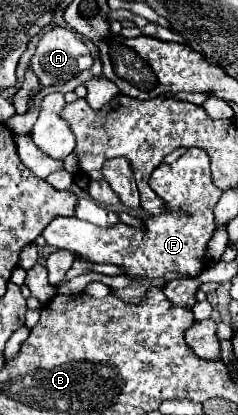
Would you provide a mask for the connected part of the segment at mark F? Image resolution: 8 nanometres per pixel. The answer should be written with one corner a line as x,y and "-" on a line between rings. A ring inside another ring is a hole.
188,148
176,162
160,164
150,176
154,192
164,200
168,214
150,216
144,220
146,232
140,232
132,226
118,224
116,228
100,228
84,220
56,218
52,220
42,236
50,246
70,250
76,256
84,256
98,264
118,264
124,266
128,276
140,280
130,288
112,290
124,302
140,302
144,292
152,286
164,286
162,276
166,272
182,272
188,276
198,276
204,270
204,252
206,244
214,234
214,206
220,198
220,190
210,180
210,158
200,148

